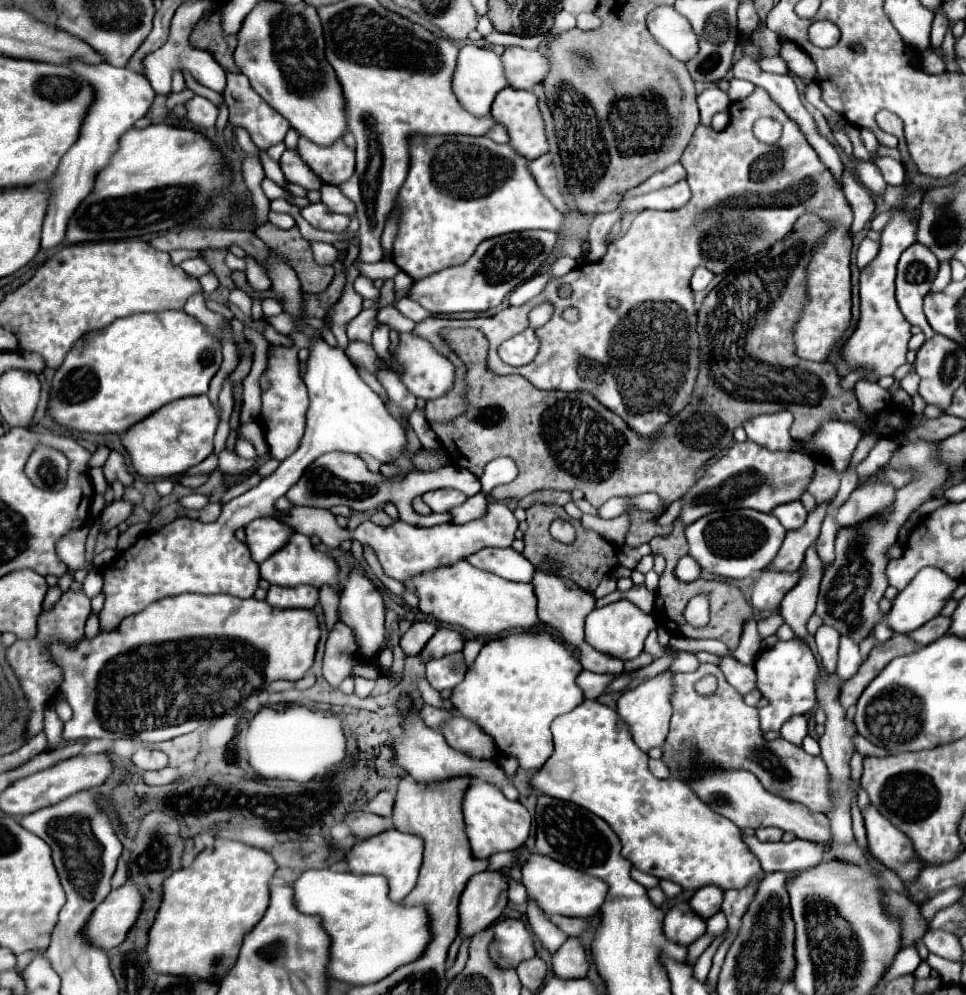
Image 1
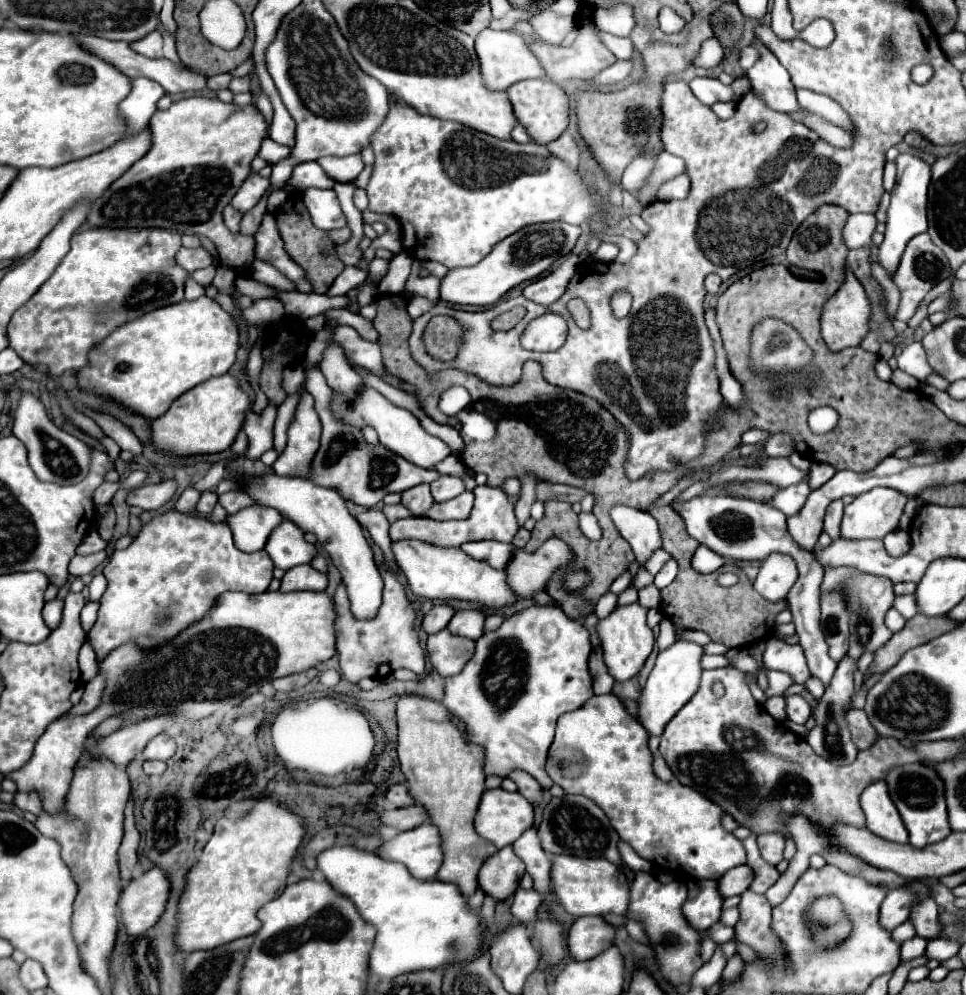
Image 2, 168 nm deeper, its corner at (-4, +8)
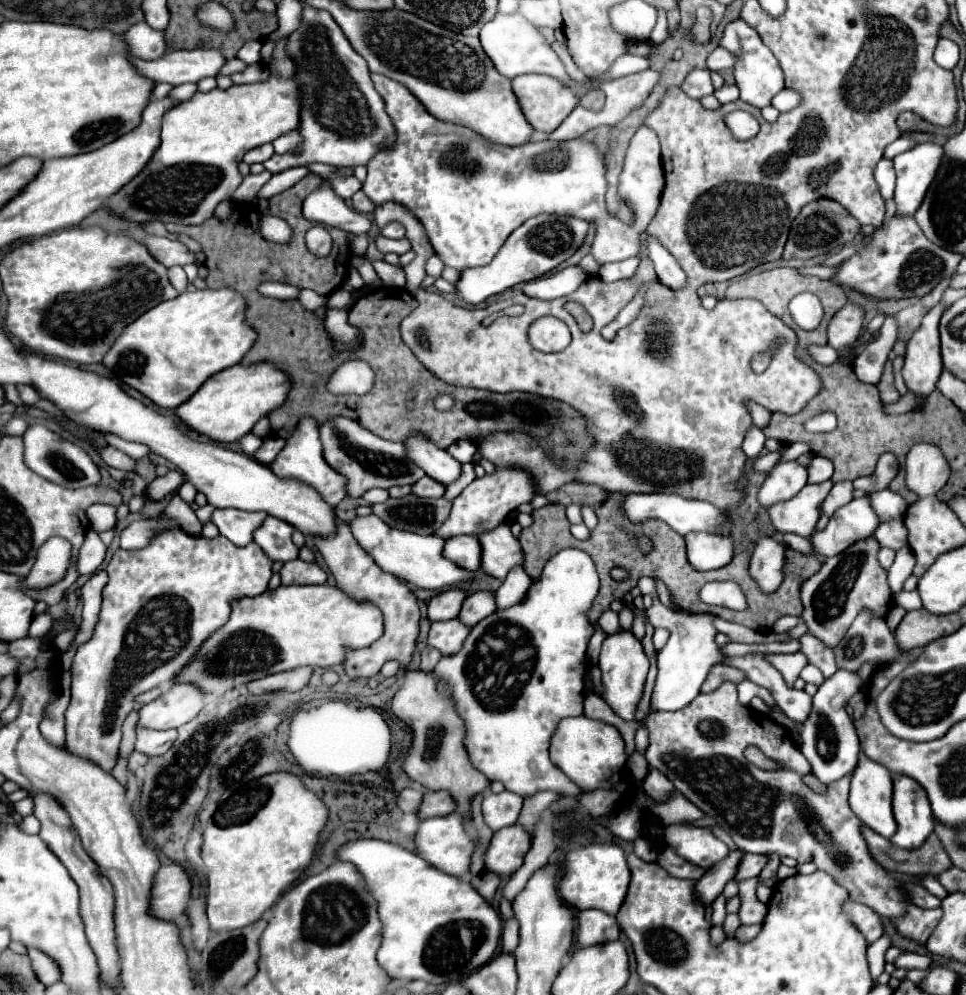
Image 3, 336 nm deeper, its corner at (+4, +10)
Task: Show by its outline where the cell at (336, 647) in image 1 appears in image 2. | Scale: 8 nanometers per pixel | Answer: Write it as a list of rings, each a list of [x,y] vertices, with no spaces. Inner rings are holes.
[[[381,565],[379,569],[383,573],[385,589],[383,589],[383,605],[381,605],[375,619],[359,621],[359,619],[355,619],[351,615],[347,591],[345,591],[343,585],[339,585],[335,595],[333,595],[335,613],[337,613],[335,627],[337,627],[337,655],[339,655],[341,675],[351,683],[357,683],[363,677],[383,679],[391,671],[401,669],[401,667],[409,669],[409,671],[413,671],[417,675],[423,675],[425,669],[427,669],[425,653],[421,649],[417,631],[413,627],[415,611],[411,607],[411,601],[407,599],[405,589],[403,589],[401,581],[397,579],[397,575],[393,571],[389,571],[385,565]]]

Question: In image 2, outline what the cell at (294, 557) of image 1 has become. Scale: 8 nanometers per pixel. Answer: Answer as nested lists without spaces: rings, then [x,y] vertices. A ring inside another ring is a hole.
[[[283,519],[281,525],[271,533],[265,551],[269,553],[275,567],[289,571],[297,565],[307,565],[315,559],[315,545],[303,539],[303,531],[293,523]]]

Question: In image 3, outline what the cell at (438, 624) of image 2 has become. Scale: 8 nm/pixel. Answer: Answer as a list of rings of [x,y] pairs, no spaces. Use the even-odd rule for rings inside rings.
[[[447,589],[439,595],[435,595],[429,601],[429,619],[431,621],[447,621],[447,619],[455,619],[461,611],[463,599],[467,597],[467,591],[463,589]]]

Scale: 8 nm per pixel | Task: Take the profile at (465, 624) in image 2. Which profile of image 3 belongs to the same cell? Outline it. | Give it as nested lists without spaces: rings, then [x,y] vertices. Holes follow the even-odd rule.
[[[477,591],[477,593],[469,595],[463,603],[459,619],[467,627],[473,627],[475,623],[479,623],[483,617],[491,615],[497,609],[497,605],[493,607],[493,601],[495,601],[495,593],[491,593],[491,591]]]

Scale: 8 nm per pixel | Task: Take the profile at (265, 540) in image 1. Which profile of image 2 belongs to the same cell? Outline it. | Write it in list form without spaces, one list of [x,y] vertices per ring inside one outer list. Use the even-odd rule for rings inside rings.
[[[247,507],[227,517],[227,525],[233,531],[235,545],[241,551],[261,551],[271,531],[283,521],[283,515],[271,507]]]

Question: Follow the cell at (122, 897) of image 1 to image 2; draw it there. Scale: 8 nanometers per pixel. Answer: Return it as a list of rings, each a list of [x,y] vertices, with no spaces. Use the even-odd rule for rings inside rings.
[[[157,867],[131,879],[117,901],[121,931],[127,935],[141,935],[153,927],[163,913],[169,897],[169,881]]]

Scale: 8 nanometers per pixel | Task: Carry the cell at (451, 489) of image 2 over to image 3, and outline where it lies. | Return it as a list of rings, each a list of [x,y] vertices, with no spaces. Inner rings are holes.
[[[421,477],[415,485],[411,485],[411,493],[417,497],[443,497],[445,487],[441,483],[437,483],[431,477]]]

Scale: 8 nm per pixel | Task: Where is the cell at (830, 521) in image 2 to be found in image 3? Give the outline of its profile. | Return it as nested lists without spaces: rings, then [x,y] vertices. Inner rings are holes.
[[[839,481],[839,483],[833,485],[829,497],[825,499],[825,503],[823,503],[823,513],[825,513],[827,517],[831,517],[835,509],[847,505],[851,499],[853,499],[853,483],[851,483],[851,481]]]

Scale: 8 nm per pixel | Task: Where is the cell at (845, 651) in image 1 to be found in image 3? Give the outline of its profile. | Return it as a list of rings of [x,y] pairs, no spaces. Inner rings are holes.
[[[837,671],[833,677],[825,679],[825,683],[819,687],[817,695],[813,697],[813,711],[809,719],[803,723],[801,729],[801,753],[811,763],[811,773],[825,785],[831,785],[839,781],[841,777],[849,775],[859,759],[859,739],[853,727],[851,717],[845,713],[847,701],[863,689],[863,681],[857,673]]]

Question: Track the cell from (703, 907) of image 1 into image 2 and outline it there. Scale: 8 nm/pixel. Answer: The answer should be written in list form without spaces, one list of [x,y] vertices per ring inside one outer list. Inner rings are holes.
[[[739,865],[735,869],[729,869],[721,879],[717,879],[719,895],[723,899],[733,897],[733,895],[741,895],[743,891],[747,891],[751,879],[753,879],[753,873],[747,865]]]

